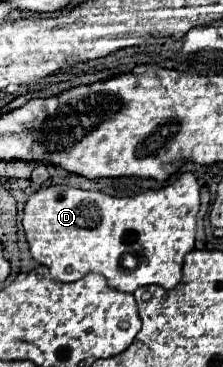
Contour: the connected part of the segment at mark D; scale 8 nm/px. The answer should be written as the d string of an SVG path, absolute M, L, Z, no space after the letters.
M183 173L179 175L173 183L169 183L167 187L155 189L155 191L145 191L137 197L111 197L105 195L101 191L83 191L77 187L65 187L65 185L53 185L47 189L39 189L37 193L33 193L25 205L25 213L23 213L23 229L27 235L27 243L29 243L29 251L31 257L35 261L39 261L41 265L47 265L51 271L51 277L55 281L77 281L81 277L85 277L87 273L99 273L107 279L109 287L119 289L119 291L129 291L133 293L137 287L143 285L161 285L163 289L173 289L179 281L181 281L181 265L185 255L195 247L195 231L197 231L197 211L199 211L199 185L197 185L197 177L193 173Z

